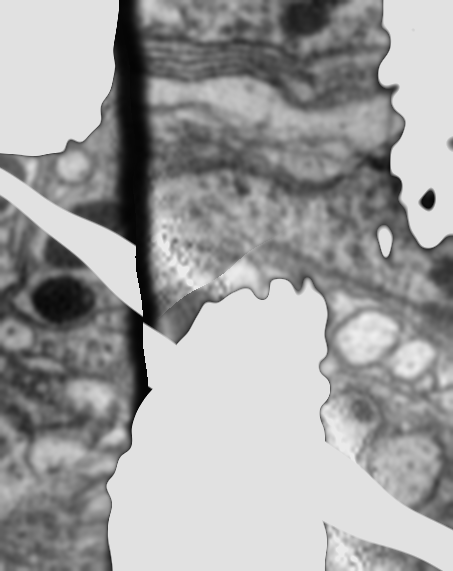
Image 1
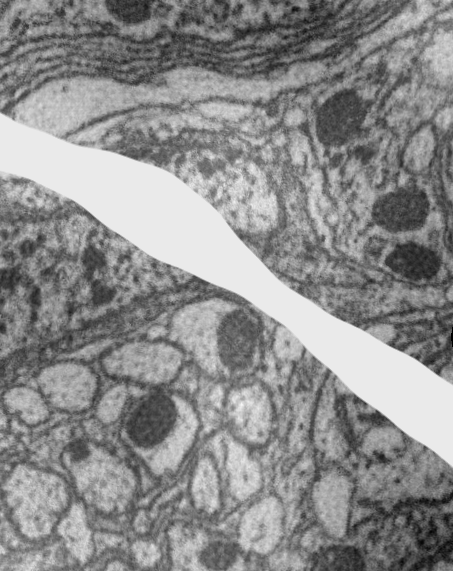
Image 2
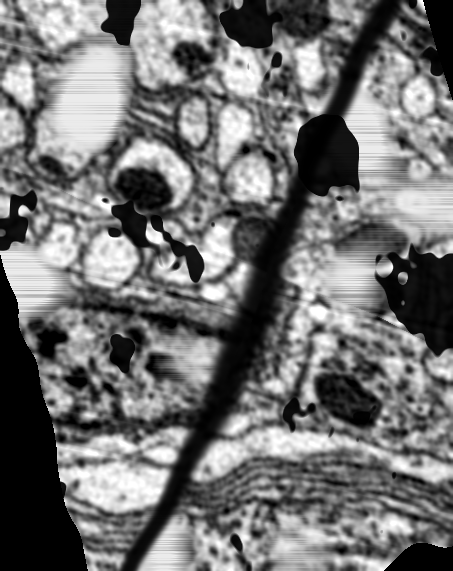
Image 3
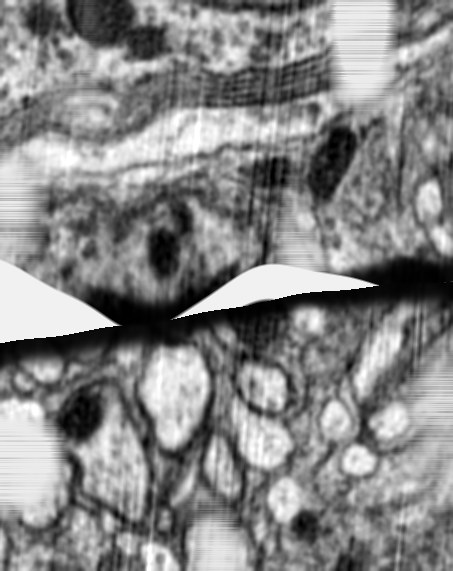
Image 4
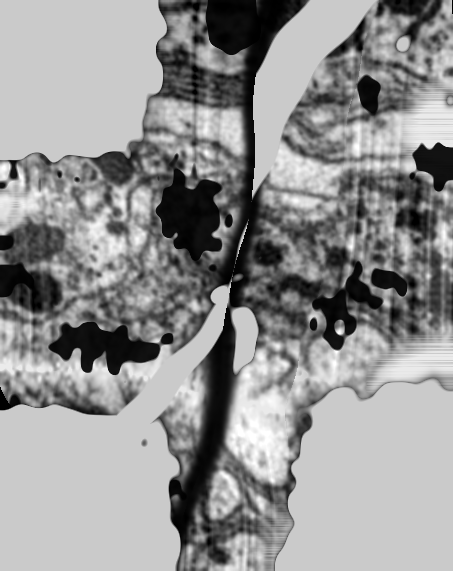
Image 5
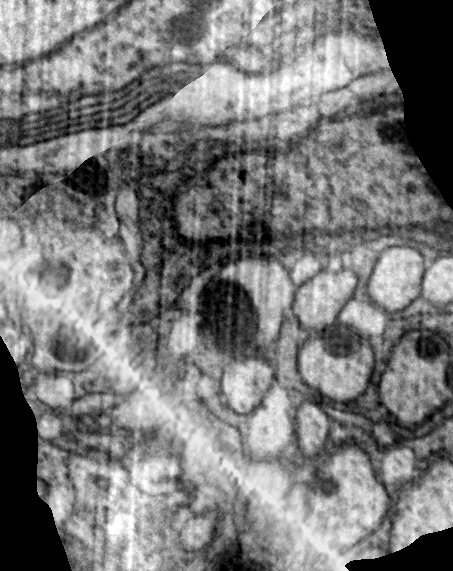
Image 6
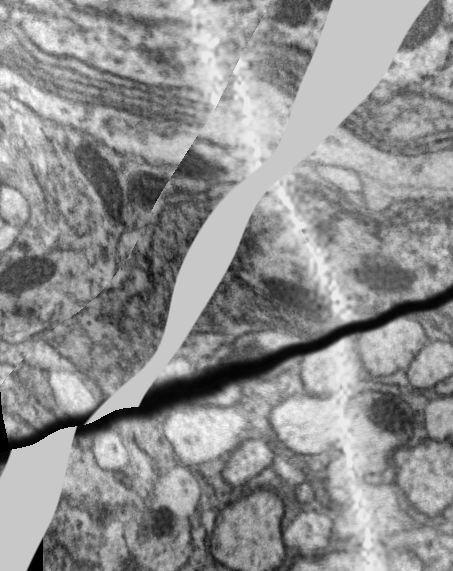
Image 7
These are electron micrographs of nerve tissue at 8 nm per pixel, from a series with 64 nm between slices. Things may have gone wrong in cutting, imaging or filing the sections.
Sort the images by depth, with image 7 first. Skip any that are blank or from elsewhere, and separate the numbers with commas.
7, 4, 5, 6, 1, 3, 2

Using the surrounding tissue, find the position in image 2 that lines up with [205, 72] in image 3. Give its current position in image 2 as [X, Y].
[226, 539]

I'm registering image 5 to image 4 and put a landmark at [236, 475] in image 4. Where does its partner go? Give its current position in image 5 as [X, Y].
[209, 507]

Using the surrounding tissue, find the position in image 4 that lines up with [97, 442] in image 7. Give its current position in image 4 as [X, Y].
[374, 451]

